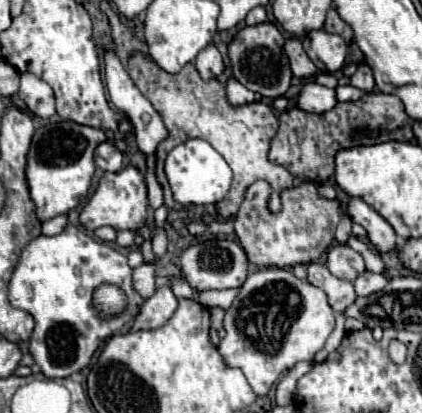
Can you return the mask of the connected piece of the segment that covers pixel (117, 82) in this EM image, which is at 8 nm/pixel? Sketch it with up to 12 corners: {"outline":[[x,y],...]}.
{"outline":[[113,51],[105,81],[113,105],[135,127],[139,151],[151,155],[169,137],[159,111],[135,87]]}

